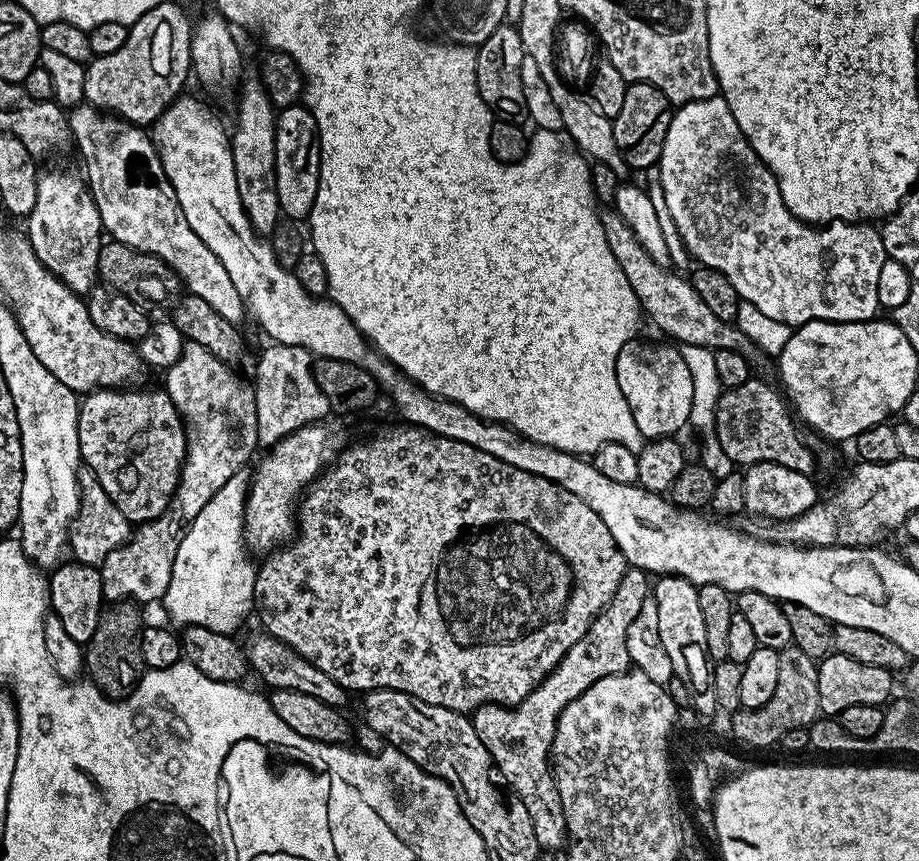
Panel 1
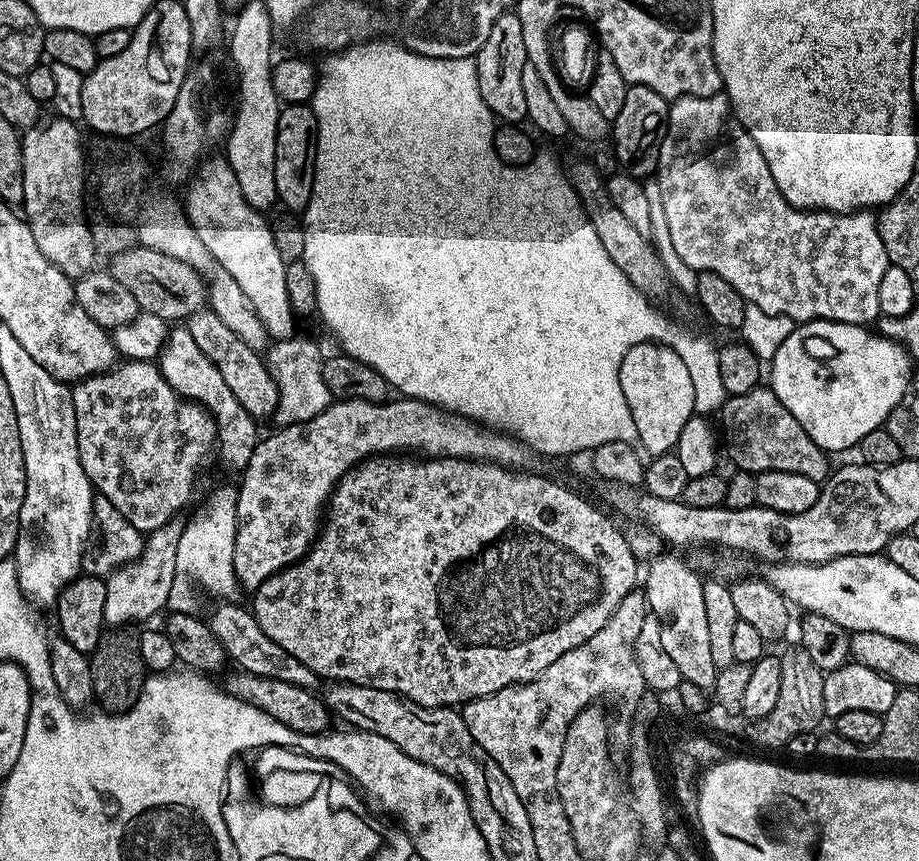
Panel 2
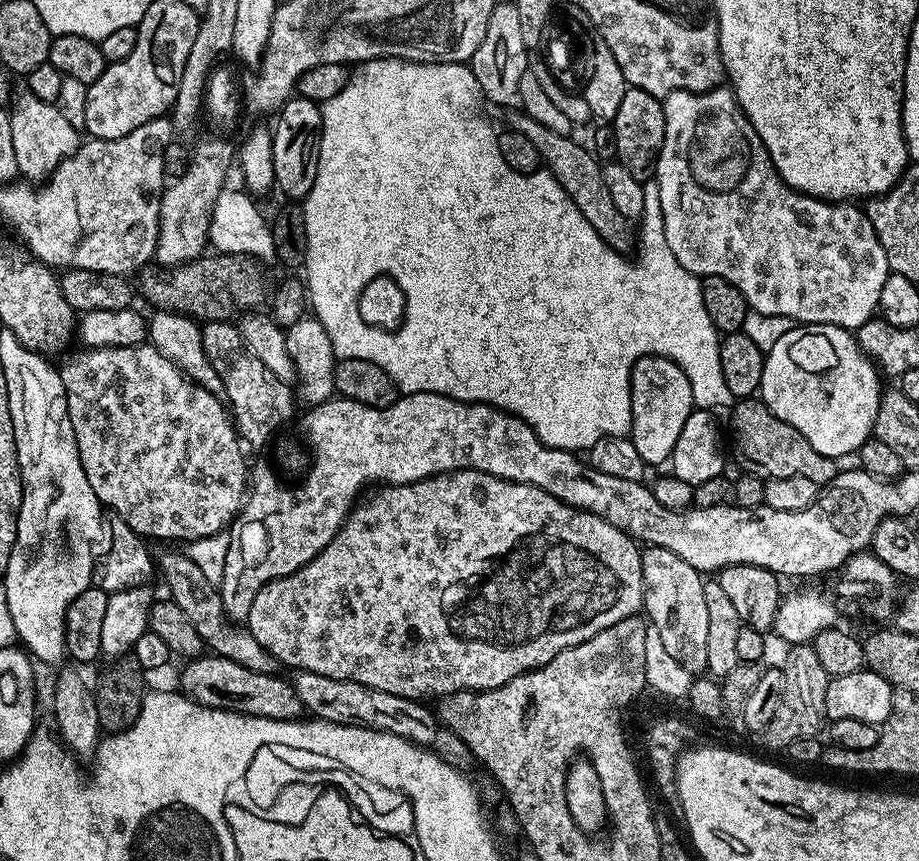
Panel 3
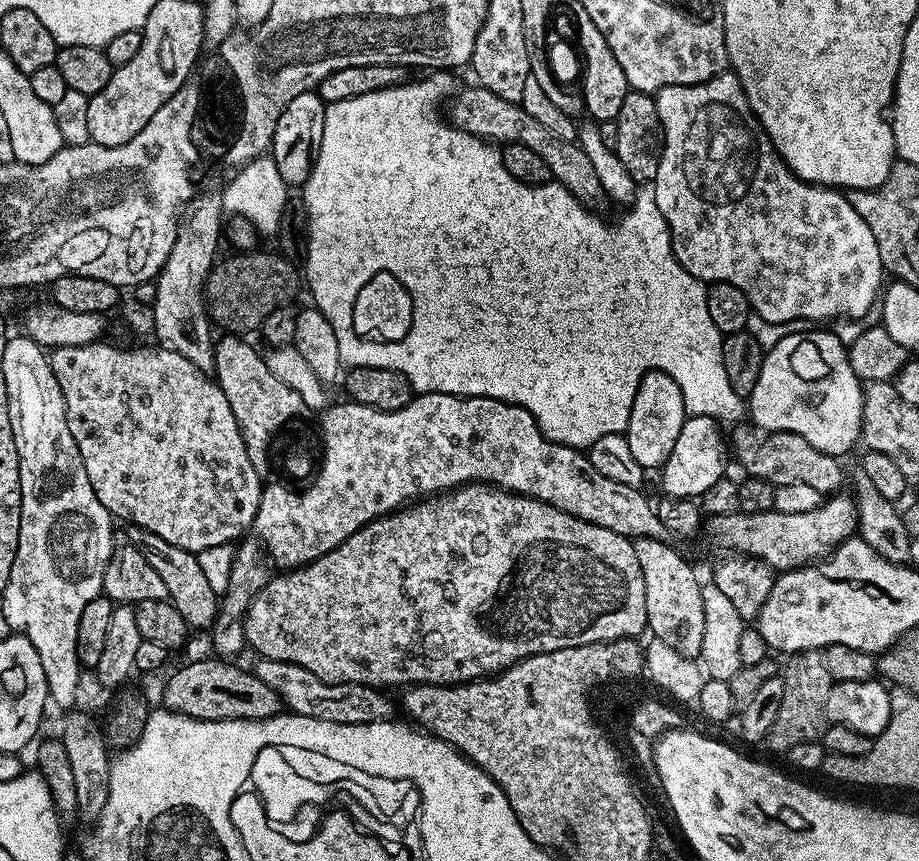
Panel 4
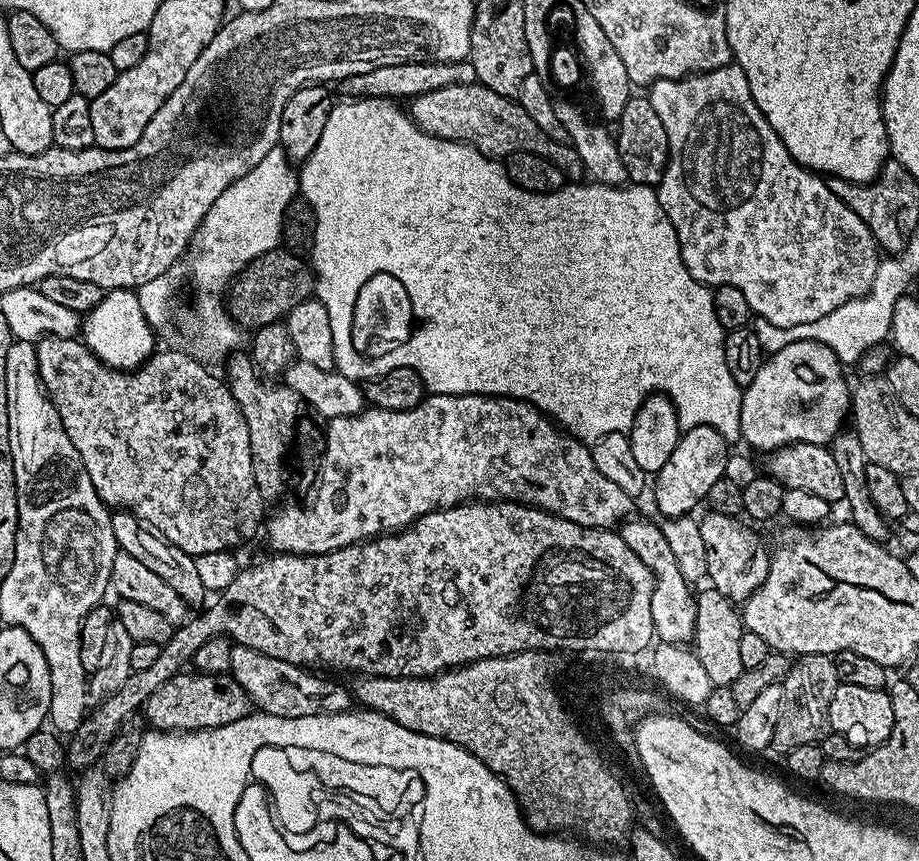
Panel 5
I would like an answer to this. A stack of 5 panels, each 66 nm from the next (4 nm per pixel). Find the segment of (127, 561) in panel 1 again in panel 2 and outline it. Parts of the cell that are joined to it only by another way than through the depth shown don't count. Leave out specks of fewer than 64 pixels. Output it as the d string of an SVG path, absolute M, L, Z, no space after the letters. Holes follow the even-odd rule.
M176 326L168 333L168 339L164 342L164 349L158 357L160 372L170 382L170 386L185 400L192 400L195 404L200 404L212 416L212 421L216 423L216 448L220 460L228 468L242 470L250 462L250 454L254 454L258 433L256 433L257 417L251 416L234 398L230 386L218 374L218 366L202 354L202 349L194 342L190 330L186 326ZM177 518L166 522L166 526L158 526L158 530L147 533L144 538L144 549L138 559L122 565L116 571L108 573L104 580L106 586L106 610L104 622L112 628L132 626L135 620L148 620L163 613L173 599L172 587L178 574L178 538L182 538L185 521Z

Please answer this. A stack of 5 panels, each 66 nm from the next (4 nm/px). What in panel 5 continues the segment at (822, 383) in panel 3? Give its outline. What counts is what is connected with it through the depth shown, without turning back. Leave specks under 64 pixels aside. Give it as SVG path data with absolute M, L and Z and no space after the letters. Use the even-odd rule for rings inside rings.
M814 338L785 343L782 350L769 355L754 377L754 382L743 389L740 397L740 434L743 443L752 448L761 448L767 454L774 448L787 444L831 445L832 440L842 431L843 422L850 412L850 384L844 381L845 365L822 342Z

